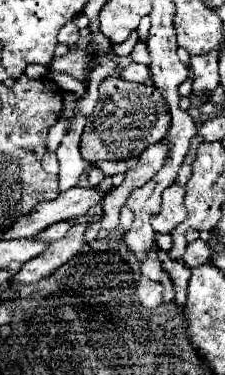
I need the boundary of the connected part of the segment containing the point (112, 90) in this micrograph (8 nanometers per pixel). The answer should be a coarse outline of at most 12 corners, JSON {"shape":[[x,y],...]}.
{"shape":[[109,77],[79,151],[125,161],[161,141],[171,113],[159,89]]}

